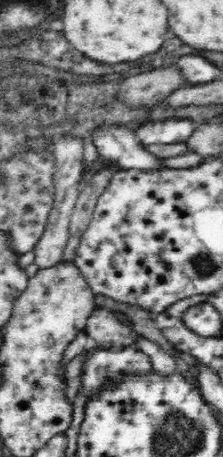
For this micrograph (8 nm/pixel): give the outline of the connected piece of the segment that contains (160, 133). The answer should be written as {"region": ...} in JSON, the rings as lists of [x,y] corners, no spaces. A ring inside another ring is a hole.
{"region":[[[166,120],[166,122],[148,122],[136,129],[136,136],[141,143],[148,144],[176,144],[184,142],[192,136],[197,125],[191,120]]]}

